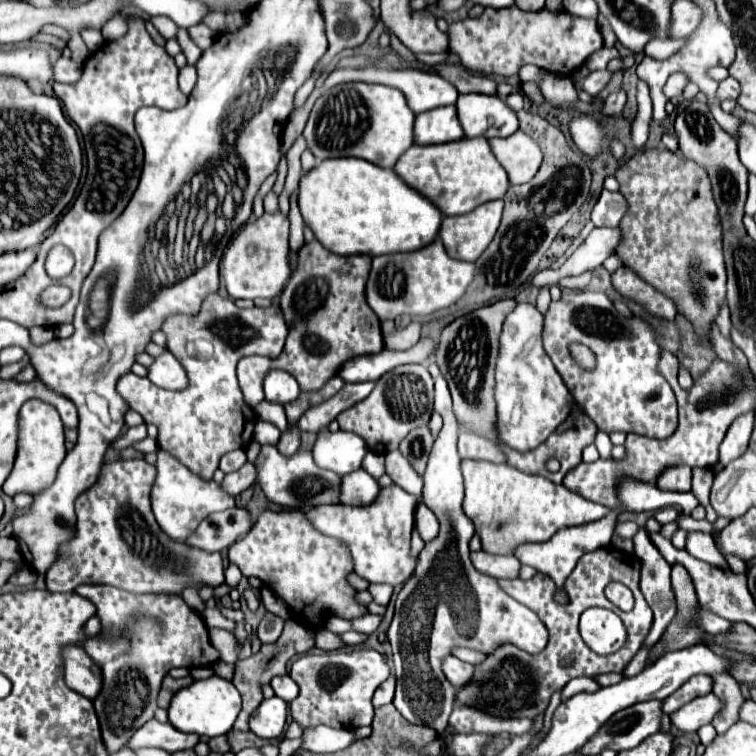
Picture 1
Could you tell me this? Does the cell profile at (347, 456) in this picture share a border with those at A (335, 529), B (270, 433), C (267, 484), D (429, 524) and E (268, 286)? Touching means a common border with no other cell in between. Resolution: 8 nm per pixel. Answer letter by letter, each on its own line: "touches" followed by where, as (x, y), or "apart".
A: apart
B: apart
C: touches (320, 466)
D: apart
E: apart

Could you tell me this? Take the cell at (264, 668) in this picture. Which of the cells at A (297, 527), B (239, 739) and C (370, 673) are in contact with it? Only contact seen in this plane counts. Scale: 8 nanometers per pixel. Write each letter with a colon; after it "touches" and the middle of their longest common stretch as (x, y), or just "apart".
A: touches (302, 624)
B: touches (241, 730)
C: touches (294, 658)

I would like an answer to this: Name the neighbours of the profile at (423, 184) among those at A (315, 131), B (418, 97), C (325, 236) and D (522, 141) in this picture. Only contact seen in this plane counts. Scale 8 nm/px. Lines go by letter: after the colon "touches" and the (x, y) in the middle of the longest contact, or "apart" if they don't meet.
A: touches (402, 154)
B: apart
C: touches (419, 192)
D: touches (499, 162)

